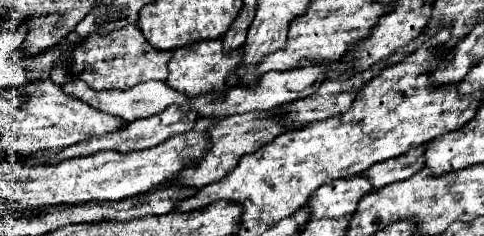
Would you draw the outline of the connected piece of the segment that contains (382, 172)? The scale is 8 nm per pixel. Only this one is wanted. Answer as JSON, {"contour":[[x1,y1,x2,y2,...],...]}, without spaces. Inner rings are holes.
{"contour":[[416,147,400,157,392,157,388,161,380,161,366,169,362,175,372,183,374,189,380,189,384,185,390,185,394,181,402,181,412,177,414,173,420,171,420,153,424,147]]}

